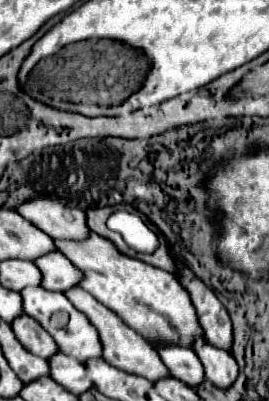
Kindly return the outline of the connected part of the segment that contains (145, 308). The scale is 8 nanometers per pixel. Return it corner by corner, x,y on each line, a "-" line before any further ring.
90,232
84,240
54,240
58,252
62,252
80,272
80,288
90,292
98,302
114,310
130,328
142,334
148,342
172,338
178,344
192,348
190,340
202,336
198,320
194,320
194,308
190,308
190,296
182,292
182,286
166,270
154,268
142,260
122,254
114,244
96,232

